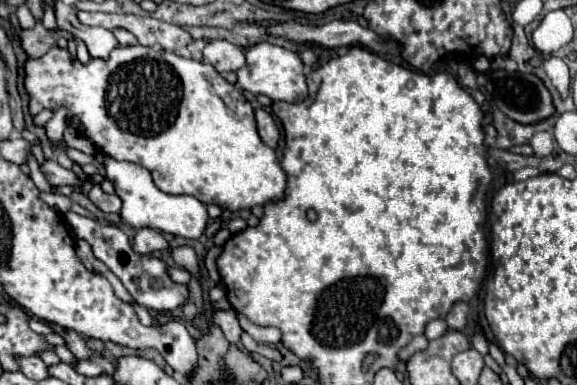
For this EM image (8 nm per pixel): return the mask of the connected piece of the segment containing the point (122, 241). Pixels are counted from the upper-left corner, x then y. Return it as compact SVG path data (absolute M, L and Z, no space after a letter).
M68 212L64 218L66 218L72 234L76 238L86 240L92 246L94 256L98 260L102 260L122 280L126 290L134 296L134 300L140 306L144 306L148 310L154 310L154 312L172 312L172 310L176 310L178 306L182 306L188 300L188 284L176 284L170 278L168 266L166 266L166 262L162 258L148 256L148 254L144 254L144 256L136 254L130 248L128 236L124 232L120 232L120 228L116 228L116 226L98 226L96 220L78 216L74 212Z

